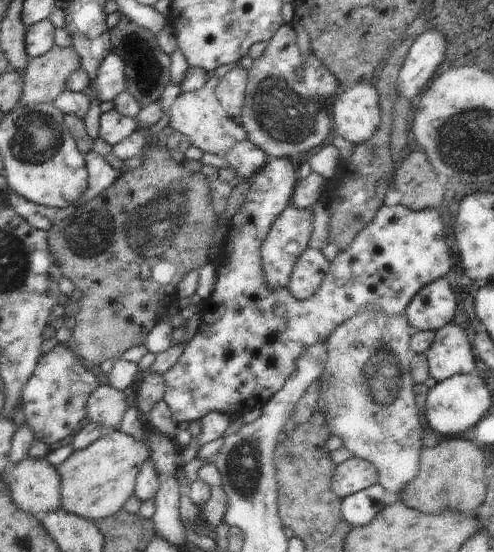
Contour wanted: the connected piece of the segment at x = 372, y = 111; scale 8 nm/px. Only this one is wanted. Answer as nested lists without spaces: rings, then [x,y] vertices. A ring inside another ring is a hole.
[[[373,82],[342,88],[331,108],[332,136],[344,137],[355,146],[363,143],[375,133],[381,112]]]

